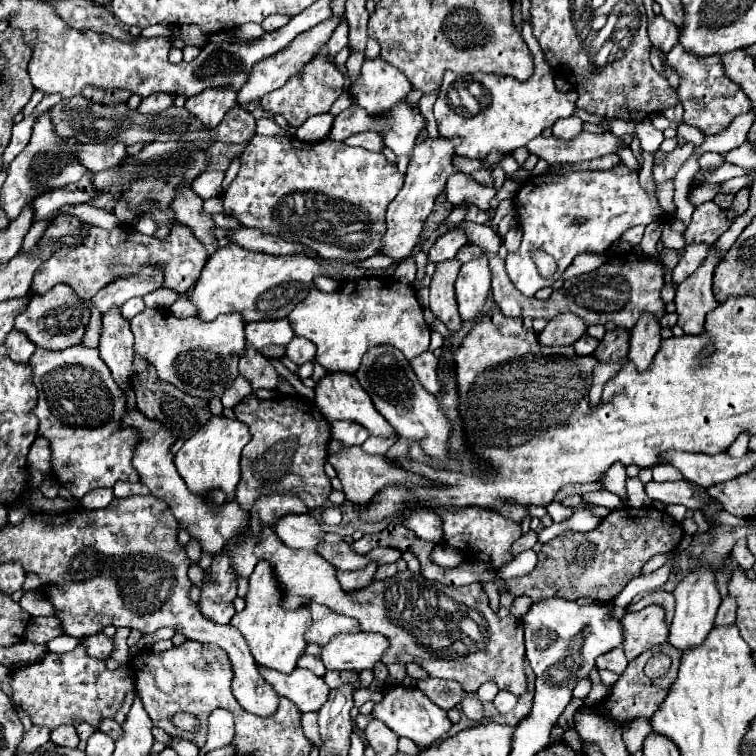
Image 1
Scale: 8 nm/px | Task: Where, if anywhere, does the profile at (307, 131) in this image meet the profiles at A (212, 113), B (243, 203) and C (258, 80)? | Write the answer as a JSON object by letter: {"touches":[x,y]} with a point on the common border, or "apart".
{"A":"apart","B":{"touches":[310,141]},"C":"apart"}

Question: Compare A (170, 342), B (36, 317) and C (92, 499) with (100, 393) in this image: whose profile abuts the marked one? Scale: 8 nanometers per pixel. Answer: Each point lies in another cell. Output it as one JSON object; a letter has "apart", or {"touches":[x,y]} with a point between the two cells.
{"A":"apart","B":{"touches":[58,350]},"C":{"touches":[94,489]}}

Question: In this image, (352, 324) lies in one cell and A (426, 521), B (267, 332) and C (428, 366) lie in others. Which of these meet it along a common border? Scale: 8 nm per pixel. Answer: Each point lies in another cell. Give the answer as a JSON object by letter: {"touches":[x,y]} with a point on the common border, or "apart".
{"A":"apart","B":{"touches":[291,326]},"C":{"touches":[418,355]}}

